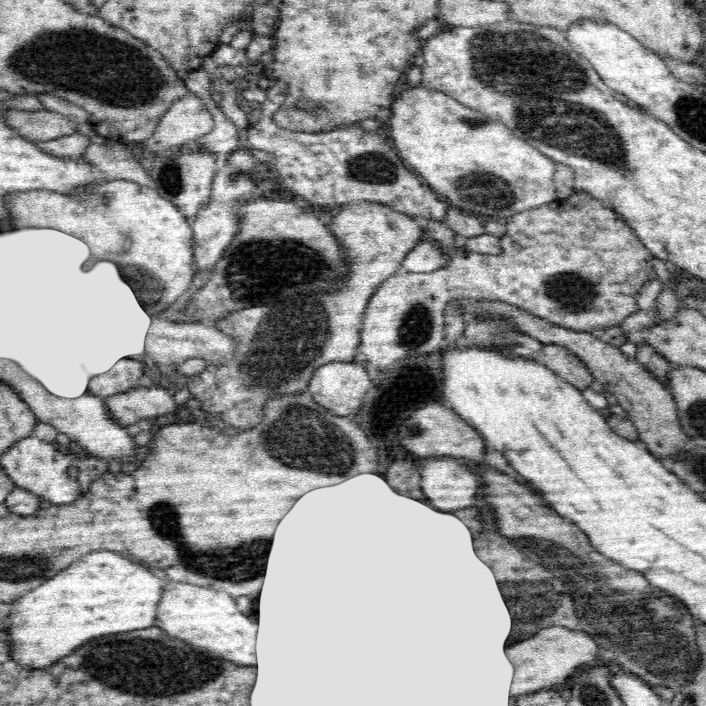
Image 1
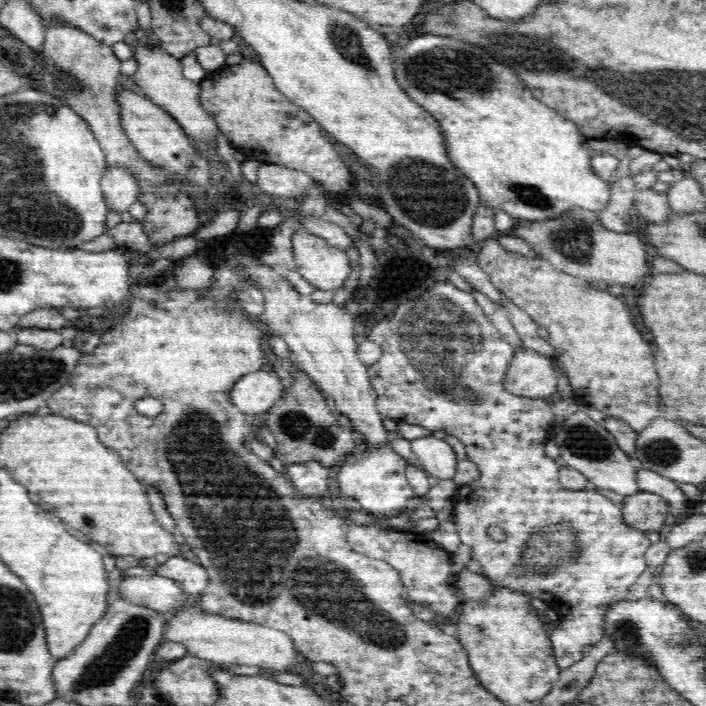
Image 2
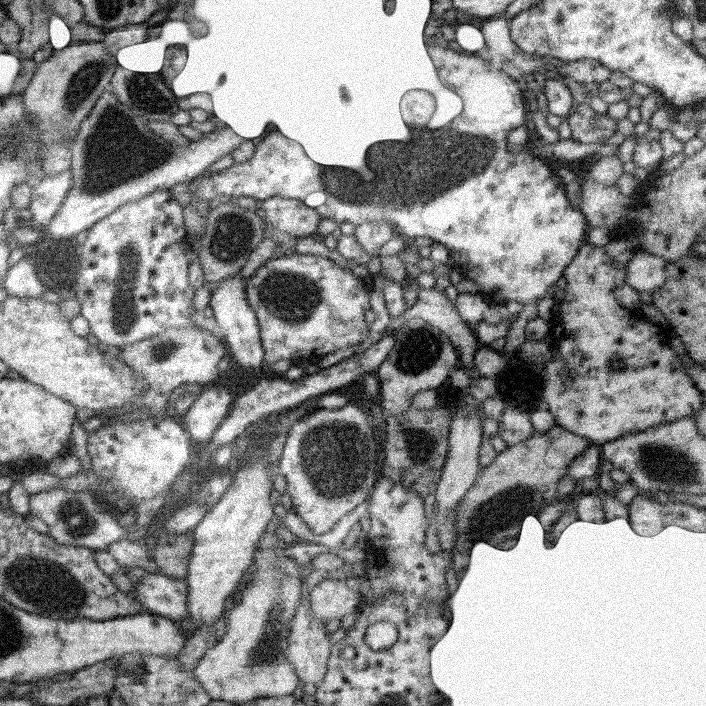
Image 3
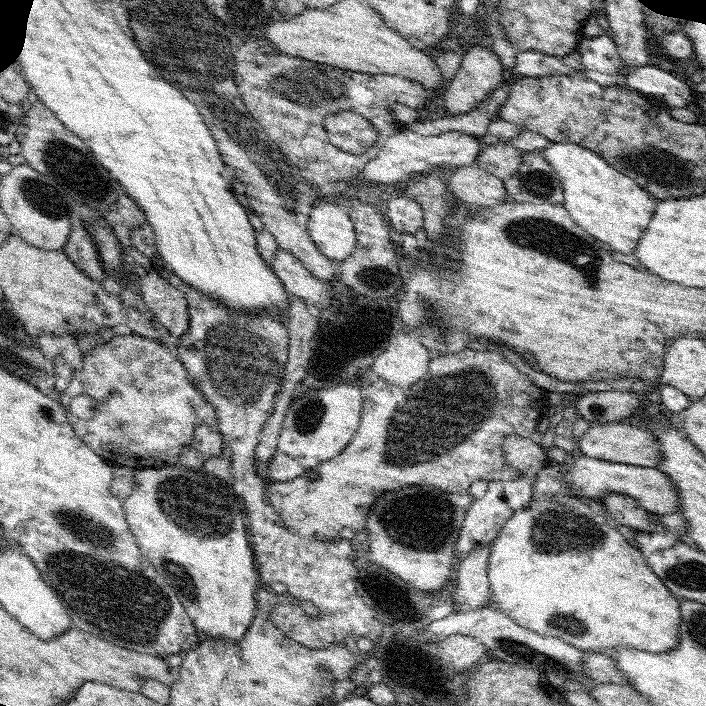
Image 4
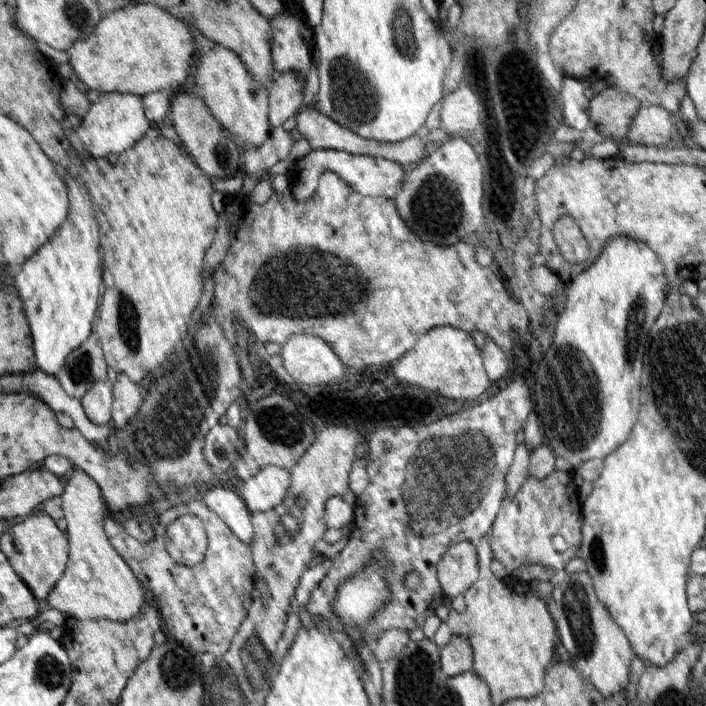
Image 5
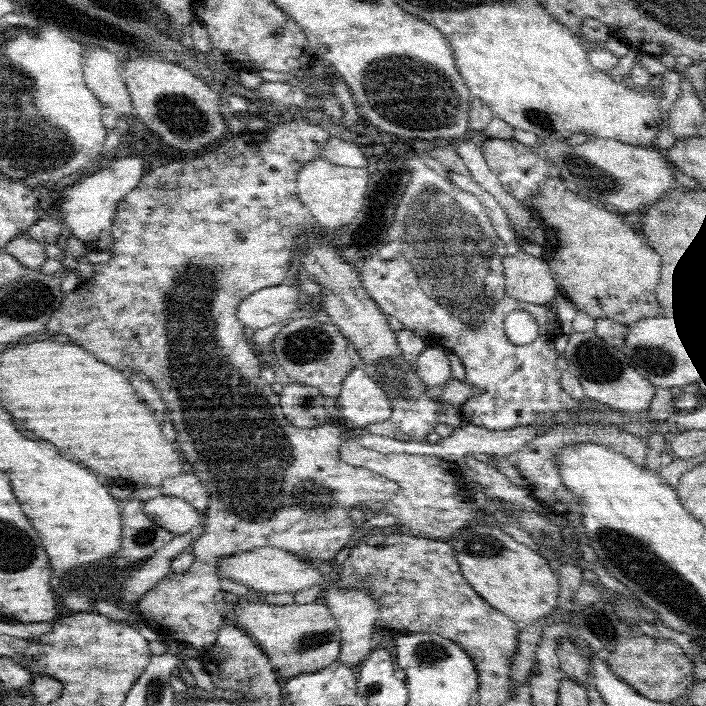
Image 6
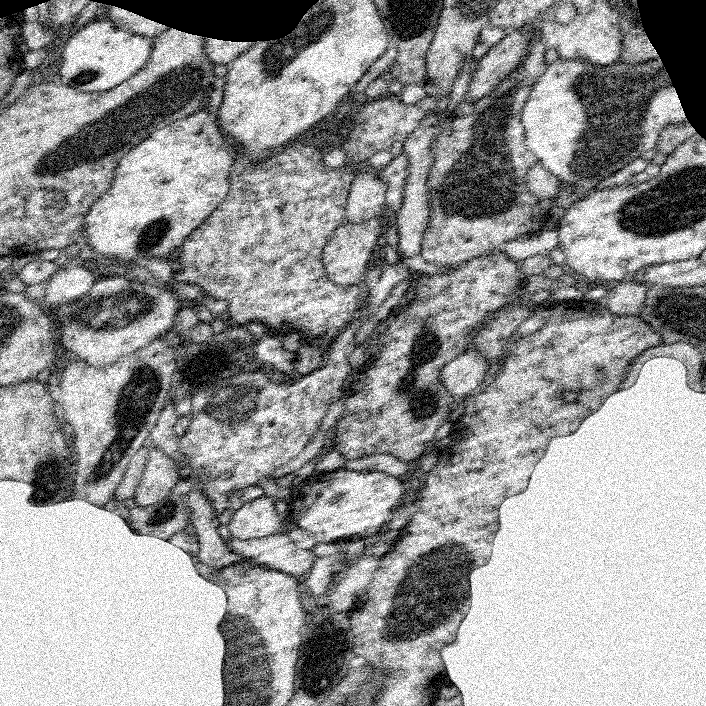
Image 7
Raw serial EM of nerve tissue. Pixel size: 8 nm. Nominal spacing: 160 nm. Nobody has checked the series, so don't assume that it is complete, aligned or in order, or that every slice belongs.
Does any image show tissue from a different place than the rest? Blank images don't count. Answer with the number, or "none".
3

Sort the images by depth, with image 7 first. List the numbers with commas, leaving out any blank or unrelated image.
7, 2, 6, 5, 4, 1

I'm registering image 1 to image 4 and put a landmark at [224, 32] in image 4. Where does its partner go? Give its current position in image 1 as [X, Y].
[595, 636]

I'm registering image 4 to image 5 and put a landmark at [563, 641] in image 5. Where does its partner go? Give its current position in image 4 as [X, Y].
[20, 341]

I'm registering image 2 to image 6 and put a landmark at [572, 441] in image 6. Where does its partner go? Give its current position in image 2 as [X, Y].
[574, 531]

